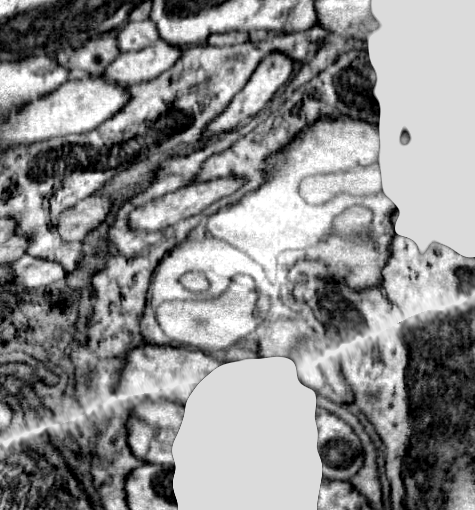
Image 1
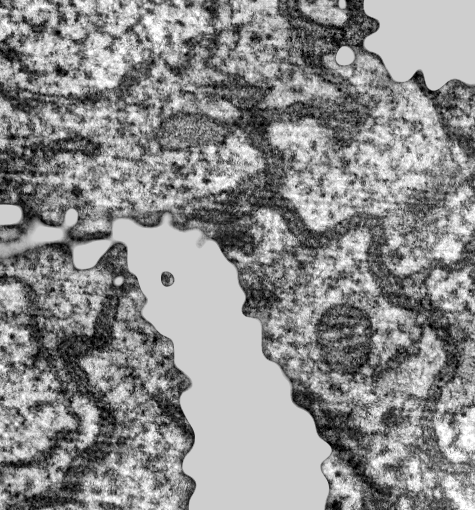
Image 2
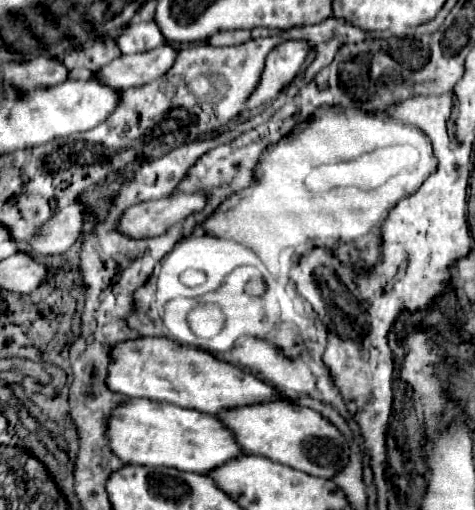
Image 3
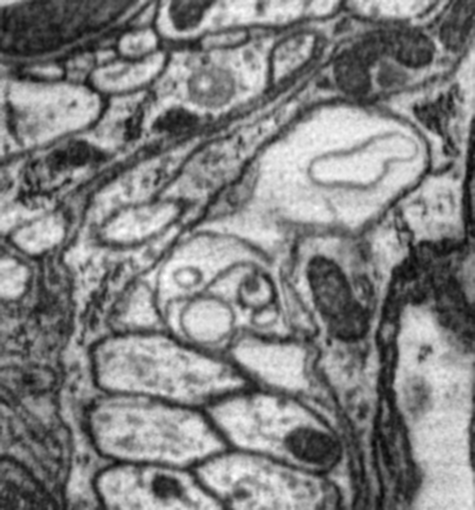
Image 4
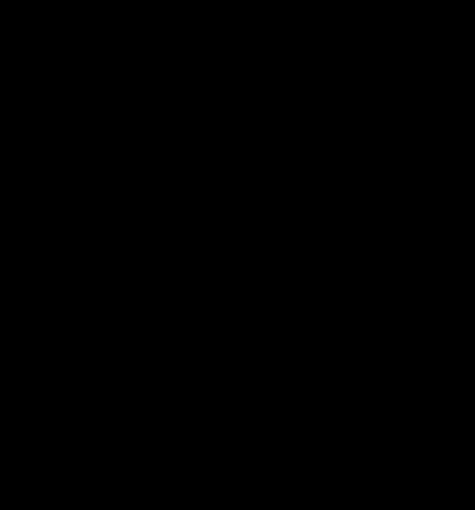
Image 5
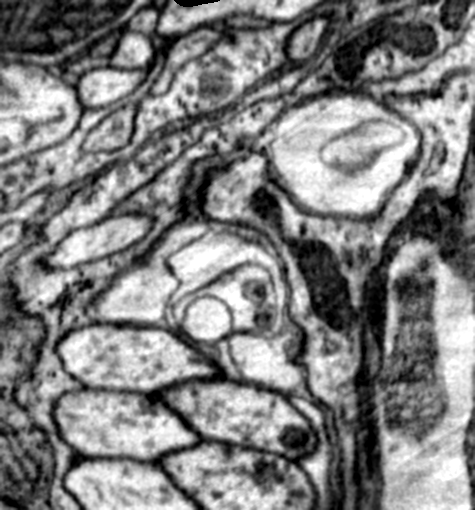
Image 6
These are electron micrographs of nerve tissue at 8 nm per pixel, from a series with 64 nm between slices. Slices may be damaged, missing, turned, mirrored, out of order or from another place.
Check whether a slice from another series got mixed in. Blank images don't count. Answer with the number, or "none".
2

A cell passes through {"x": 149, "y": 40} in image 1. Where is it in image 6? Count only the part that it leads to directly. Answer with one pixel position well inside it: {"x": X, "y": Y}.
{"x": 136, "y": 51}

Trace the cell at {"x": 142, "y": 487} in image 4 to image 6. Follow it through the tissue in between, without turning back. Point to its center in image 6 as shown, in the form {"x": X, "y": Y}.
{"x": 134, "y": 499}

